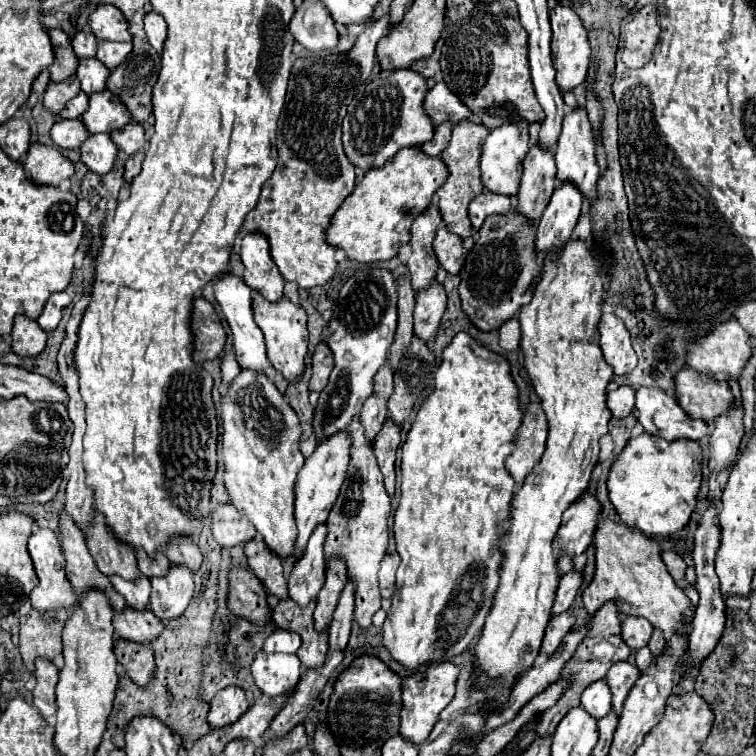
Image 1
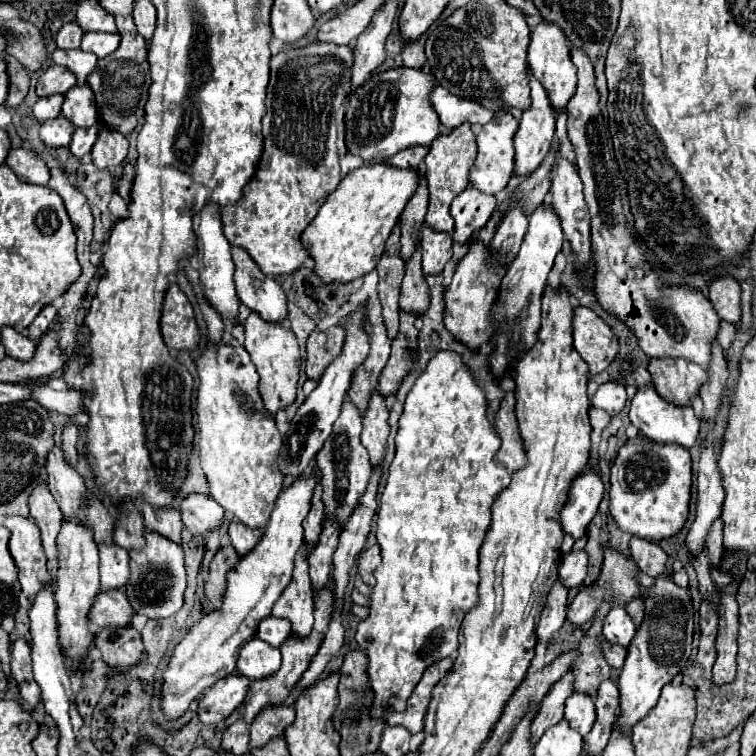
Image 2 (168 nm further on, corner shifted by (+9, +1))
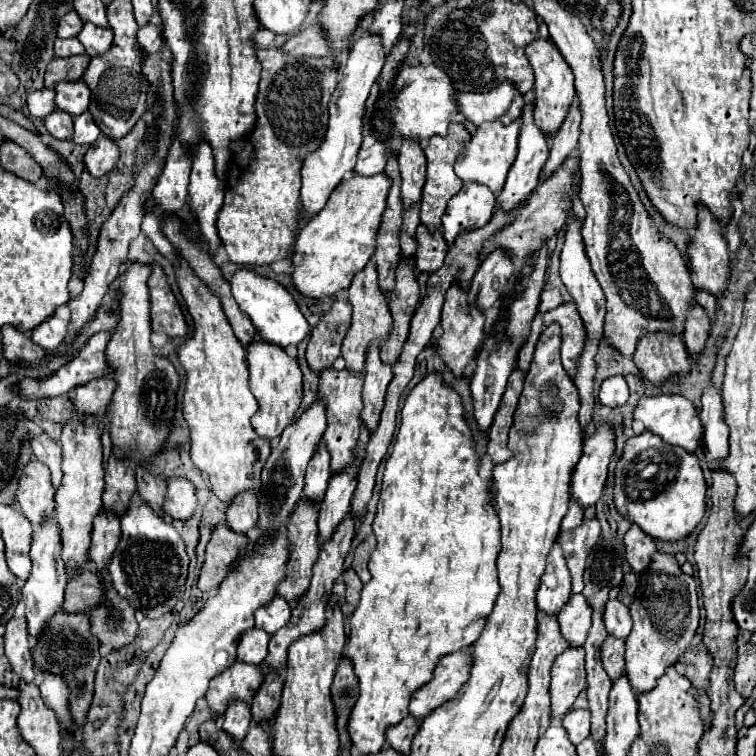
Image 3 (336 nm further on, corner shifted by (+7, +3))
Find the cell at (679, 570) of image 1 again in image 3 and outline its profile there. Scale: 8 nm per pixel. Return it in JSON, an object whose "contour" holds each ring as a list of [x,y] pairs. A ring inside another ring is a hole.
{"contour":[[[632,523],[632,527],[628,529],[628,533],[624,535],[624,547],[626,547],[626,555],[624,555],[624,557],[626,557],[626,561],[630,563],[630,567],[632,567],[634,573],[642,573],[642,571],[648,567],[648,563],[650,563],[654,551],[656,551],[654,539],[648,537],[648,535],[646,535],[638,525],[634,525],[634,523]]]}

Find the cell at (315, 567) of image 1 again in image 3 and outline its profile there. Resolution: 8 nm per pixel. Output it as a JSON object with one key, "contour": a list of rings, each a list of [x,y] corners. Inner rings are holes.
{"contour":[[[320,439],[316,453],[314,453],[312,461],[308,463],[304,495],[314,503],[322,501],[324,489],[328,487],[328,479],[330,479],[330,453],[326,449],[326,441]]]}

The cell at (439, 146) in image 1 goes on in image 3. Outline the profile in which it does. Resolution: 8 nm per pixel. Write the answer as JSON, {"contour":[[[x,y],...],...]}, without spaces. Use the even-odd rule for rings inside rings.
{"contour":[[[372,143],[370,147],[362,147],[358,153],[358,163],[354,167],[356,175],[376,175],[382,173],[386,165],[388,147],[384,143]]]}

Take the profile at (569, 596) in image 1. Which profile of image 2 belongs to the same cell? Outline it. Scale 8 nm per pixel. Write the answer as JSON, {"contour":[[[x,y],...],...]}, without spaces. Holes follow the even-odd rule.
{"contour":[[[570,551],[562,563],[560,563],[560,581],[566,589],[578,587],[584,577],[586,577],[586,565],[588,565],[588,555],[586,551]]]}

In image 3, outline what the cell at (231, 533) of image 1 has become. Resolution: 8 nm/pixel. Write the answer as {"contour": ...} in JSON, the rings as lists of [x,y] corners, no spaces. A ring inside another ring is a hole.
{"contour":[[[170,477],[166,485],[168,489],[166,489],[162,511],[170,519],[188,519],[198,507],[194,485],[182,477]]]}

